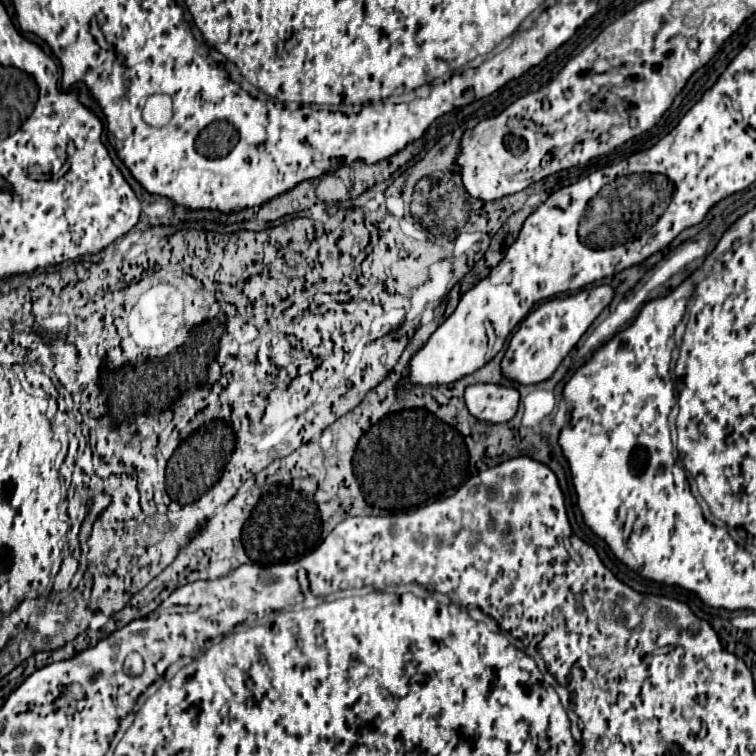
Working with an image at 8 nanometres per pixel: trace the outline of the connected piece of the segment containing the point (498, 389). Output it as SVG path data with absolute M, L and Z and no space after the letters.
M478 383L478 385L466 387L464 399L466 399L468 411L476 419L490 421L490 423L504 423L516 415L520 393L514 387Z

